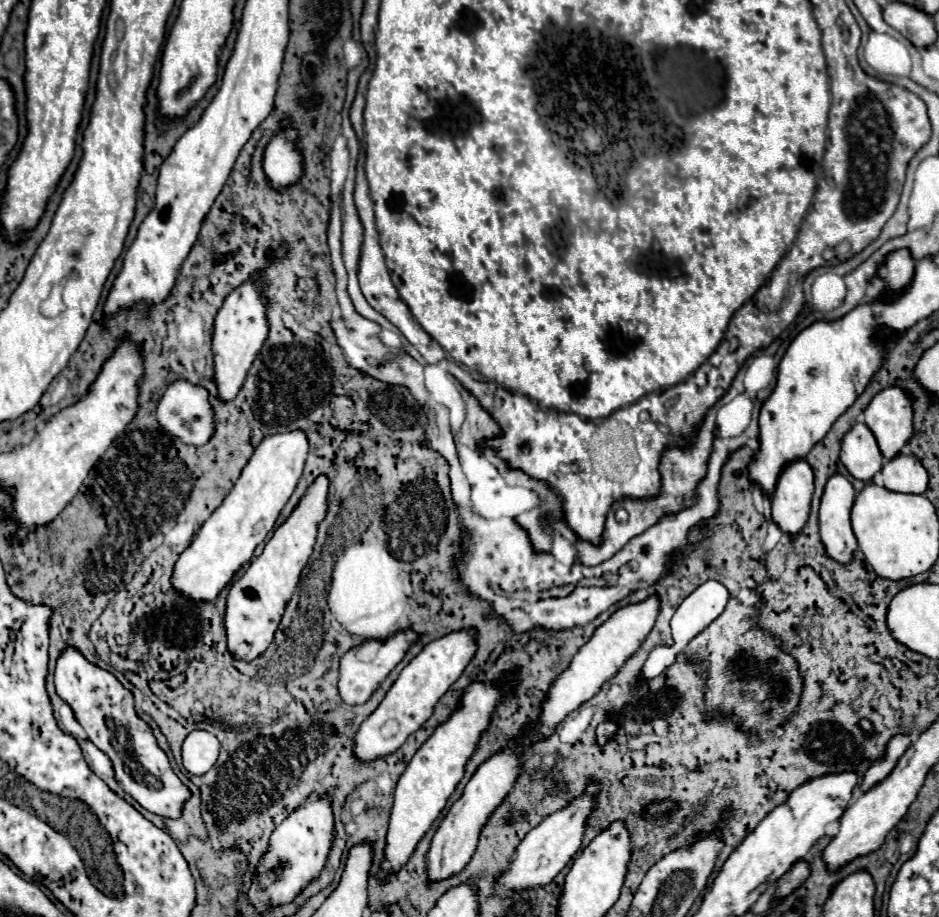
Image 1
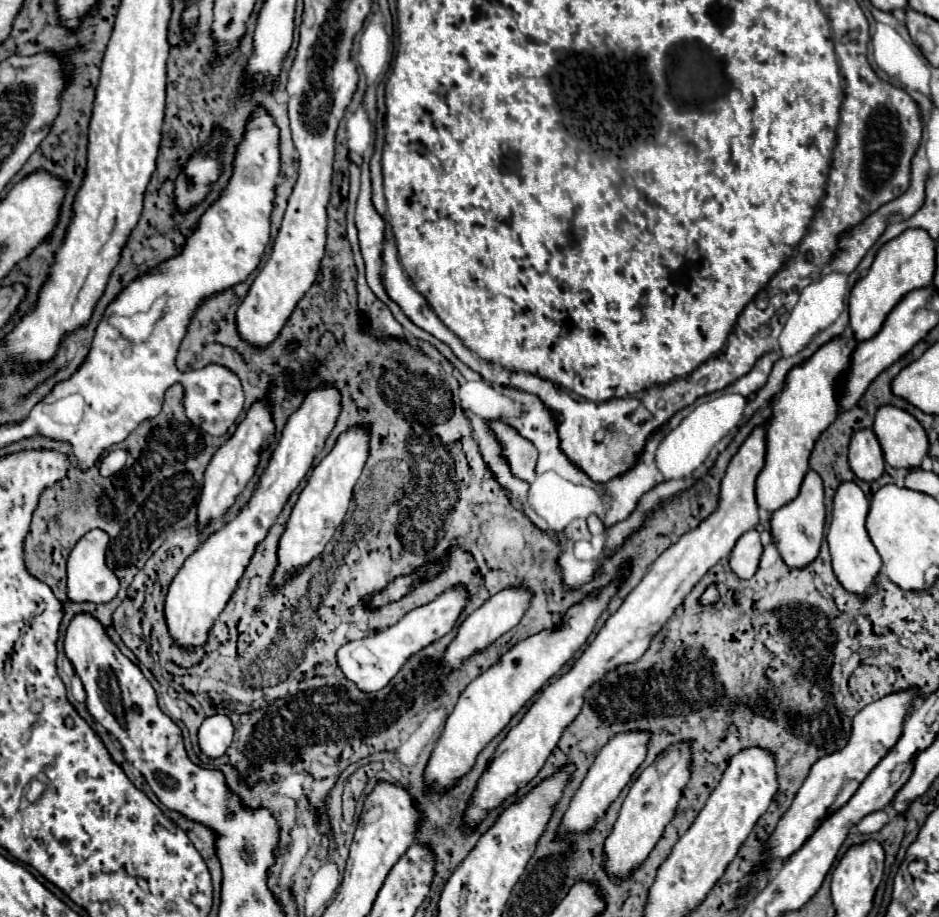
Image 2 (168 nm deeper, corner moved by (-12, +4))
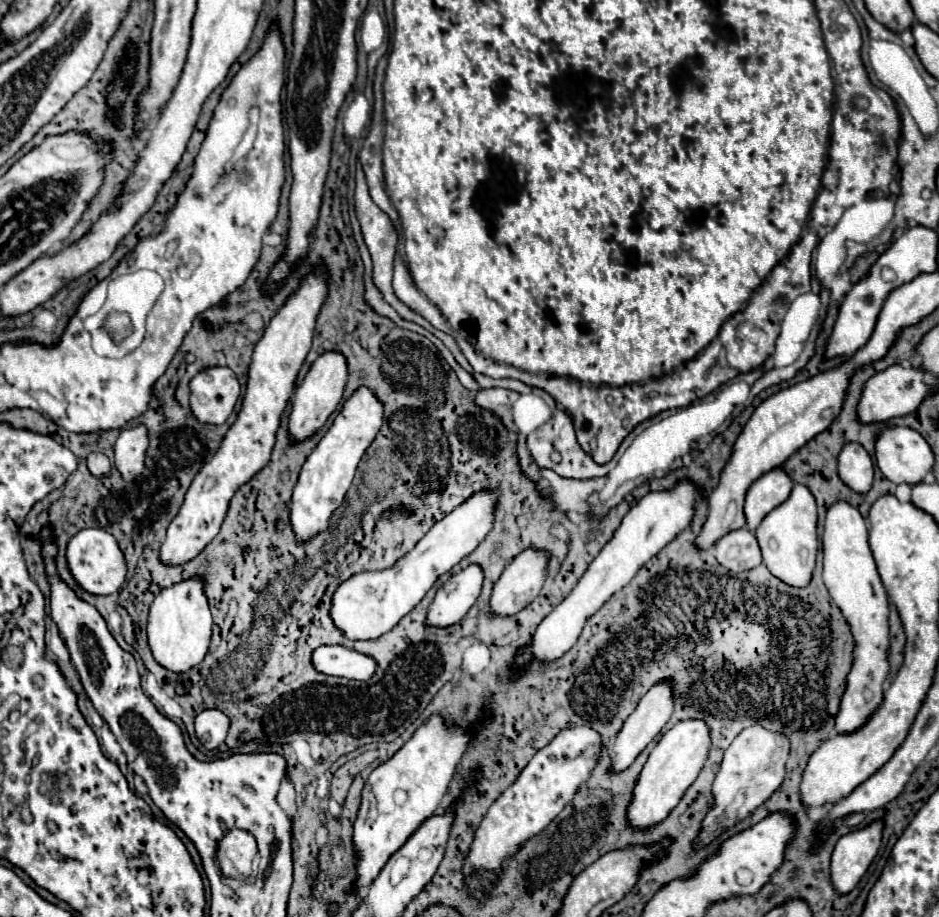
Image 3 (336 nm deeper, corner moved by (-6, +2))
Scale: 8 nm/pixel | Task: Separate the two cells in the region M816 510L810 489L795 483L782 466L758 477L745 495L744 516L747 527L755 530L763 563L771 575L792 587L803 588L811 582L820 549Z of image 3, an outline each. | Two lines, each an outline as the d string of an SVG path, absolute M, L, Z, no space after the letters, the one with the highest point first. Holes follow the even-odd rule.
M775 467L758 477L750 485L744 504L747 527L756 530L760 522L772 509L782 505L790 496L795 481L785 468Z
M795 483L790 496L762 519L755 530L762 560L771 575L792 587L803 588L811 581L820 549L817 535L817 504L806 485Z

